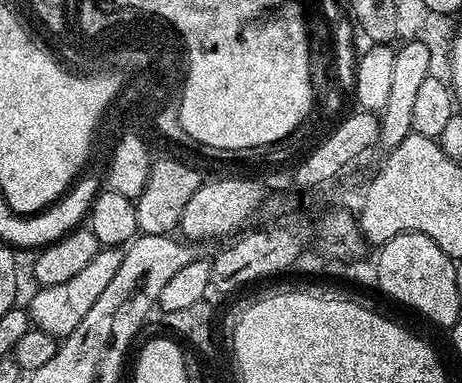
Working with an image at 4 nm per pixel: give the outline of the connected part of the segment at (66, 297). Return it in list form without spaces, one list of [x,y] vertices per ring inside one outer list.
[[[99,247],[96,258],[92,258],[92,262],[88,262],[88,266],[84,266],[84,270],[80,270],[80,274],[76,274],[76,278],[68,278],[66,284],[57,284],[47,288],[39,287],[38,293],[31,298],[30,304],[28,303],[33,327],[44,330],[55,338],[70,336],[72,330],[76,330],[76,326],[80,326],[80,322],[84,322],[84,314],[88,314],[88,310],[92,310],[92,306],[96,306],[96,298],[100,298],[100,294],[104,294],[108,282],[112,282],[112,278],[116,278],[116,270],[120,270],[122,253],[121,247]]]

